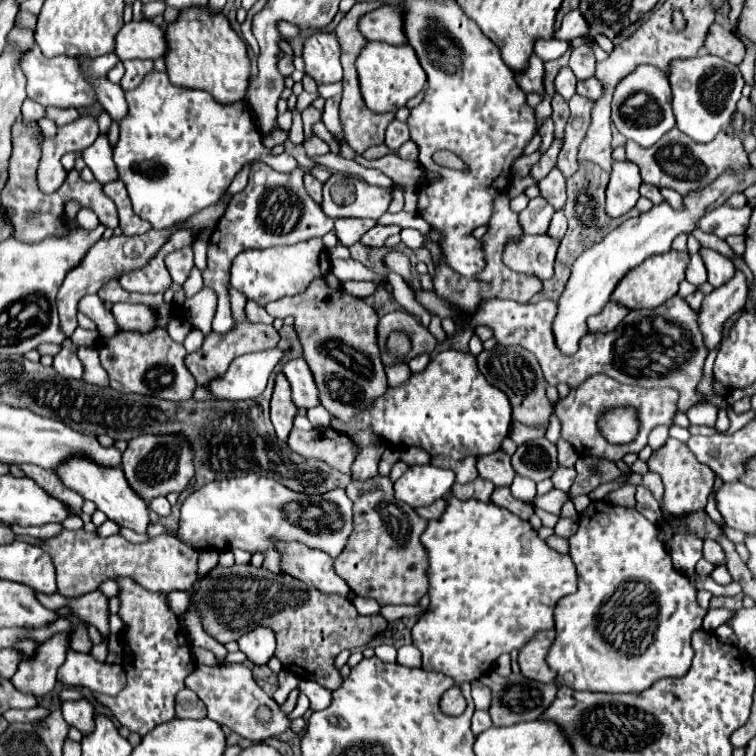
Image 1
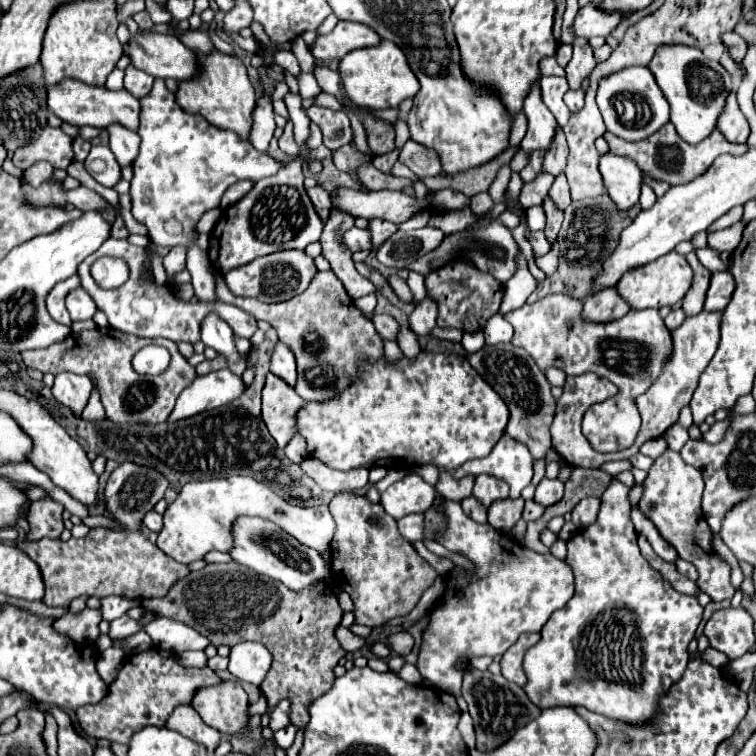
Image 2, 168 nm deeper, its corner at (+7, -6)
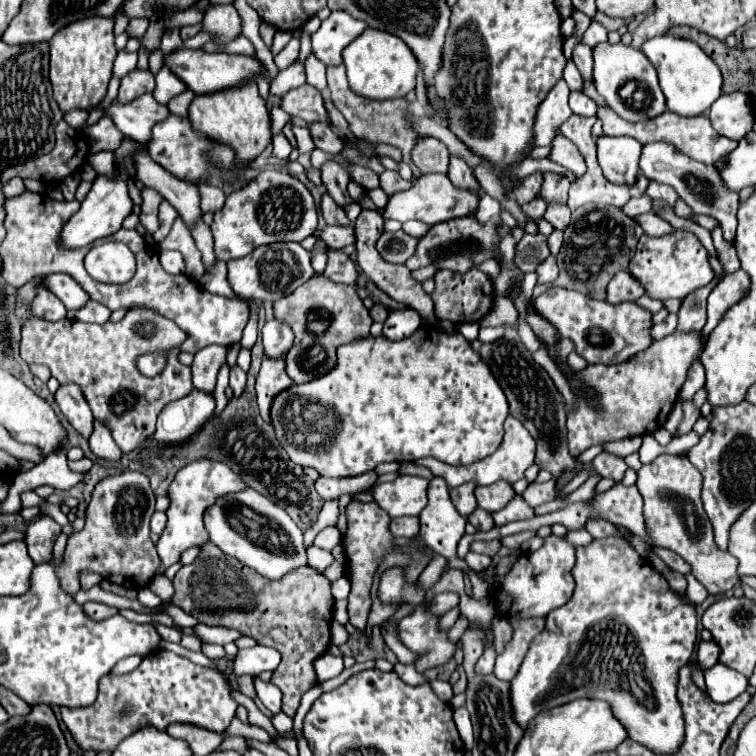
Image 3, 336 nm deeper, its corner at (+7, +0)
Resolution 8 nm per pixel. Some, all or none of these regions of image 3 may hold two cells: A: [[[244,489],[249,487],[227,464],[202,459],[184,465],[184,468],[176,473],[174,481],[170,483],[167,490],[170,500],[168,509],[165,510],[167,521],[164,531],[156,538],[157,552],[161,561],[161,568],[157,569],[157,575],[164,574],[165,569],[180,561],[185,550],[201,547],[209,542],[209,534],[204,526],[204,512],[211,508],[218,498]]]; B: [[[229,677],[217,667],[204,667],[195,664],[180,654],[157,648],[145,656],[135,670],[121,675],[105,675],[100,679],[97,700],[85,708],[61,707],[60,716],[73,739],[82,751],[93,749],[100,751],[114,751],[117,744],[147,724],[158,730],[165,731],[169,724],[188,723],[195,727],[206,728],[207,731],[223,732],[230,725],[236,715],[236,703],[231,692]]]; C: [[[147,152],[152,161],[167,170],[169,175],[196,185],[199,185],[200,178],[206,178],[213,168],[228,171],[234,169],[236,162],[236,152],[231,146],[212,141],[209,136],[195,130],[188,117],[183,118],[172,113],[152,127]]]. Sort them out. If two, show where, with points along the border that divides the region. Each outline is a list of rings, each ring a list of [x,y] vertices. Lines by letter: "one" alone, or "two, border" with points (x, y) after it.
A: one
B: one
C: one

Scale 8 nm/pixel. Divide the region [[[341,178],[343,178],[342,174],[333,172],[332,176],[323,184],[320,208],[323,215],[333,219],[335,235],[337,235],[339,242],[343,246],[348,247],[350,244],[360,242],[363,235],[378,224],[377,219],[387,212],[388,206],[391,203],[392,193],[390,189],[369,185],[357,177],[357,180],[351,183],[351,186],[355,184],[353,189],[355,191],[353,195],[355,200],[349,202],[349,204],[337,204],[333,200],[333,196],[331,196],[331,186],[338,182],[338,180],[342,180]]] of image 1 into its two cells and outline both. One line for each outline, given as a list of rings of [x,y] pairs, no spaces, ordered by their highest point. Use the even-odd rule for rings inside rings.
[[[333,172],[332,176],[325,182],[325,184],[323,184],[322,202],[320,205],[323,215],[332,218],[333,221],[342,218],[365,218],[377,220],[387,212],[388,206],[391,203],[391,190],[369,185],[367,182],[360,180],[359,177],[357,177],[355,182],[351,183],[351,186],[355,184],[355,188],[353,189],[355,191],[355,194],[353,195],[355,200],[349,202],[349,204],[337,204],[337,202],[333,200],[333,196],[331,196],[331,186],[333,186],[335,182],[338,182],[338,180],[342,180],[341,178],[343,178],[342,174]]]
[[[342,218],[334,221],[334,231],[339,242],[348,247],[360,242],[363,235],[375,226],[378,220],[365,218]]]

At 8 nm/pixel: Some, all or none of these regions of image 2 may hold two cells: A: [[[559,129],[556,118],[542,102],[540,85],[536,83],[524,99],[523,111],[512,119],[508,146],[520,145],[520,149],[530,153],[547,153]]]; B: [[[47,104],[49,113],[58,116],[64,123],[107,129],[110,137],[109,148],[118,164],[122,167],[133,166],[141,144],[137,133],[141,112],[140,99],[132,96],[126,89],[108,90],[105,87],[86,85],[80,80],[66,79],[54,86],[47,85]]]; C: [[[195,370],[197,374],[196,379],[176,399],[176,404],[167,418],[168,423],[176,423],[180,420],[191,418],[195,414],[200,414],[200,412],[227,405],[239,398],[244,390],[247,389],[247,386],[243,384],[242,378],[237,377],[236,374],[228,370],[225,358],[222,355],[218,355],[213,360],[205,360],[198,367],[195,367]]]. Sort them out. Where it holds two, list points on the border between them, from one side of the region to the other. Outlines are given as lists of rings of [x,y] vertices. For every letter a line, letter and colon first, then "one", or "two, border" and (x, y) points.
A: two, border (523, 110), (527, 120), (527, 128), (520, 144)
B: two, border (106, 128), (112, 124), (119, 124), (136, 133)
C: two, border (227, 367), (221, 367), (197, 376)

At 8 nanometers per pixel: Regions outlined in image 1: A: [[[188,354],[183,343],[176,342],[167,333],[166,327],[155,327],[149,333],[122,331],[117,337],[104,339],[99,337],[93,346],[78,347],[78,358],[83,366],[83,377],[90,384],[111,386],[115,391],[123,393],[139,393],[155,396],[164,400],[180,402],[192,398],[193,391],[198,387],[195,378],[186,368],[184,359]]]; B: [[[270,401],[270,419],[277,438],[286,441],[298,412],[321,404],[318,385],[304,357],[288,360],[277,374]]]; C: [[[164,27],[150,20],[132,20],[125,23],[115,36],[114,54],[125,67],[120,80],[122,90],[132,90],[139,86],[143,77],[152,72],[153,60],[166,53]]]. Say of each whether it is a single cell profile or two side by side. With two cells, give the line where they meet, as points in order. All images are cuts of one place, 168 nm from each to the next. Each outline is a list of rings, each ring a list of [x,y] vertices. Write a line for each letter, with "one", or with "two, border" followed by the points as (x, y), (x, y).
A: two, border (96, 345), (100, 364), (106, 372), (109, 384)
B: two, border (283, 372), (290, 387), (292, 403), (299, 411)
C: two, border (152, 60), (148, 58), (129, 58), (122, 61)

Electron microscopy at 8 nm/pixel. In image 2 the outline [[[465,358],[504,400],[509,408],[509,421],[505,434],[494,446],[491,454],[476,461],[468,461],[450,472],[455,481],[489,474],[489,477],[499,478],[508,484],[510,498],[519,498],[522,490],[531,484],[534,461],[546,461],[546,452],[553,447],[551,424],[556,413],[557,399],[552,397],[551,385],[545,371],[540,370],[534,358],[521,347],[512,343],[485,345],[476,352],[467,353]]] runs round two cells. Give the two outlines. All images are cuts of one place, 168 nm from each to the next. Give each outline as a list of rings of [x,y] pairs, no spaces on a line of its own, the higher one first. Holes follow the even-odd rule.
[[[512,343],[485,345],[482,349],[467,353],[467,361],[488,382],[509,408],[509,421],[505,433],[528,446],[535,461],[546,461],[551,442],[551,424],[557,408],[552,397],[551,385],[545,371],[540,370],[534,358]]]
[[[505,433],[494,446],[491,454],[476,461],[468,461],[450,472],[455,481],[469,476],[479,477],[480,474],[499,478],[508,484],[509,497],[516,499],[521,497],[522,490],[531,484],[534,461],[526,444]]]

